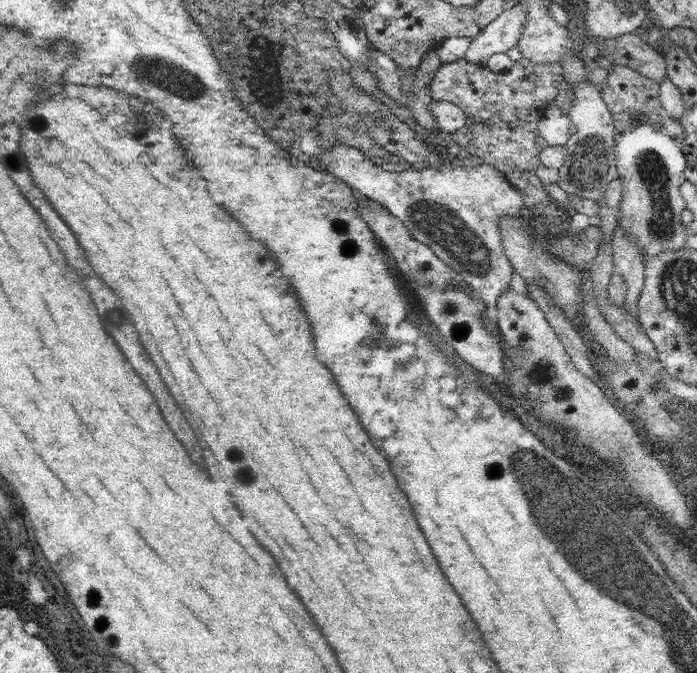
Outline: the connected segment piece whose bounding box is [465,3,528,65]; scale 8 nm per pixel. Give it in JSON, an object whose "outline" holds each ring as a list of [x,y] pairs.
{"outline":[[[518,4],[507,5],[502,15],[490,22],[471,41],[465,60],[471,64],[486,65],[494,54],[507,54],[510,48],[517,47],[520,33],[526,26],[526,18],[526,9],[522,9]]]}

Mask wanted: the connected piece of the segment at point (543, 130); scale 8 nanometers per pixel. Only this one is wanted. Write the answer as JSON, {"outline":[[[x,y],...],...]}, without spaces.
{"outline":[[[550,102],[542,110],[540,117],[539,135],[550,146],[565,146],[573,132],[569,115],[564,114],[555,102]]]}

